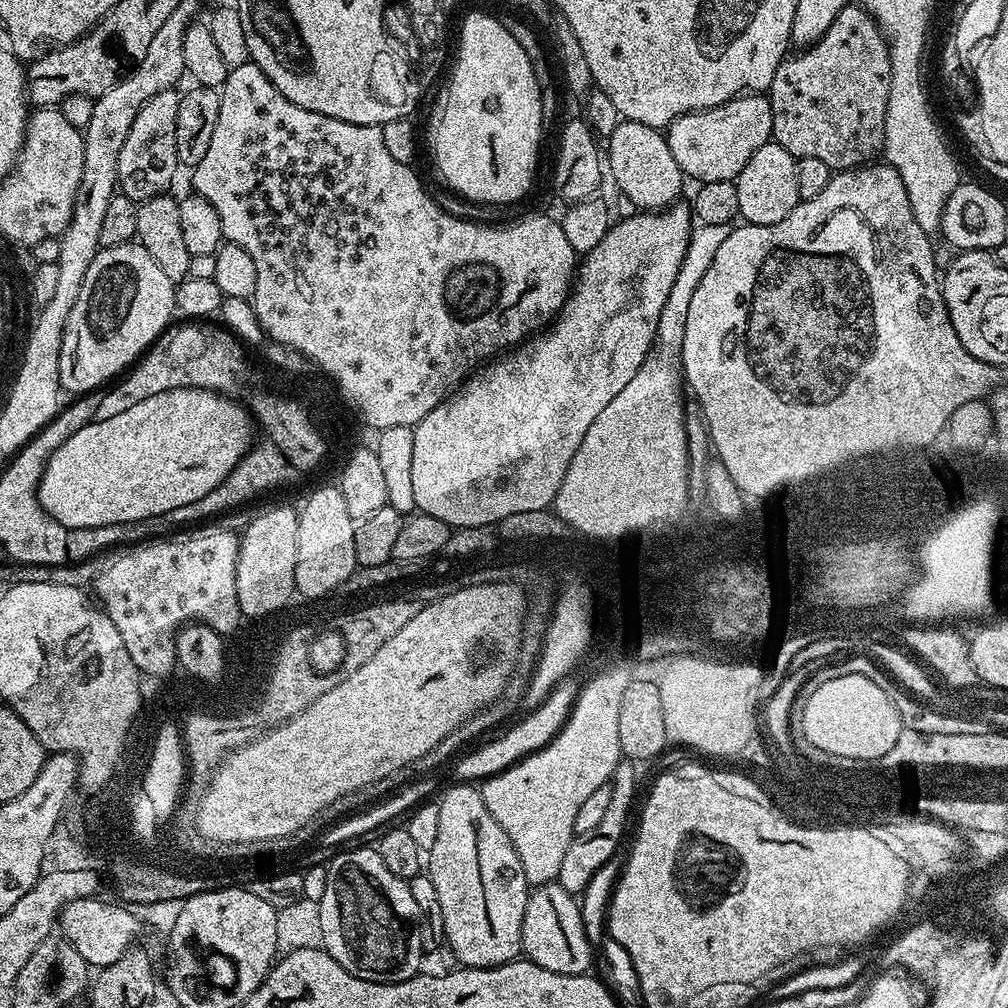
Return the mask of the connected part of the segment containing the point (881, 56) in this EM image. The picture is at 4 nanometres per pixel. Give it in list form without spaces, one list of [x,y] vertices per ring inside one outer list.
[[[849,6],[830,22],[830,30],[795,56],[789,55],[774,74],[767,97],[772,111],[772,140],[797,158],[818,158],[834,170],[859,168],[881,155],[886,134],[886,102],[890,98],[888,41],[864,8]]]

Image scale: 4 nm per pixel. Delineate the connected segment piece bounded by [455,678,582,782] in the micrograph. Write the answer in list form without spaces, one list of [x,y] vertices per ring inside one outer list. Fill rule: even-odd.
[[[567,678],[557,684],[540,705],[533,707],[528,712],[530,714],[525,720],[517,719],[511,725],[513,728],[509,732],[501,731],[499,733],[501,736],[497,740],[492,740],[489,744],[481,743],[476,746],[481,746],[481,748],[476,748],[473,752],[465,751],[463,753],[465,756],[456,764],[455,779],[460,782],[483,782],[488,777],[497,776],[504,769],[512,767],[516,761],[532,755],[533,752],[539,752],[541,748],[545,748],[563,730],[565,722],[572,714],[572,707],[574,707],[576,699],[580,696],[581,681],[578,682],[574,679]]]

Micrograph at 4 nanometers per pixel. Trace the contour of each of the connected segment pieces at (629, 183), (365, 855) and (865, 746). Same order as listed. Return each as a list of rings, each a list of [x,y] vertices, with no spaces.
[[[621,119],[614,134],[606,138],[606,166],[612,170],[612,180],[620,187],[621,194],[637,204],[637,209],[664,210],[681,199],[686,177],[678,162],[674,162],[674,154],[670,154],[667,135],[659,128]]]
[[[352,848],[335,853],[332,861],[327,861],[326,894],[319,900],[321,918],[318,921],[324,951],[329,952],[350,974],[366,978],[370,982],[397,984],[408,980],[421,971],[420,959],[426,949],[426,933],[422,927],[422,917],[414,894],[410,894],[407,880],[390,874],[386,862],[382,862],[379,851],[372,848]]]
[[[847,674],[844,678],[822,681],[803,704],[804,736],[820,754],[829,751],[846,758],[876,759],[894,746],[902,731],[899,714],[887,691],[870,677]]]

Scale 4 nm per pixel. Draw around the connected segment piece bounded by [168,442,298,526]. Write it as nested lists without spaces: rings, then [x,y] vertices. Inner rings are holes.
[[[271,442],[257,443],[248,449],[246,455],[240,459],[236,469],[218,485],[213,492],[206,494],[198,502],[190,502],[190,506],[178,506],[178,510],[168,512],[168,520],[173,526],[192,524],[195,520],[204,520],[207,516],[216,516],[219,512],[228,512],[239,504],[248,504],[255,496],[268,492],[271,488],[280,488],[298,476],[297,469],[288,465],[288,460]]]

